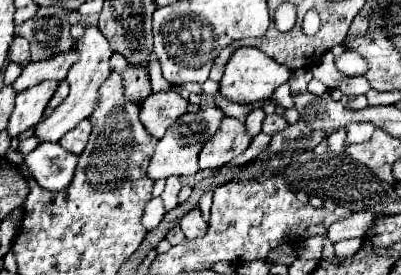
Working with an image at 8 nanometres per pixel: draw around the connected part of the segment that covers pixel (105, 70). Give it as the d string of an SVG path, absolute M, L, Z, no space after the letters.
M85 26L83 36L75 42L75 54L77 54L77 62L69 68L67 74L67 82L71 86L69 96L47 116L43 118L39 124L35 124L35 138L39 142L57 142L65 132L69 132L71 128L75 128L75 124L79 124L79 120L87 118L93 108L95 108L95 100L97 100L97 90L99 84L103 84L103 80L111 74L111 66L109 66L109 56L113 54L113 50L109 48L105 36L99 32L97 26Z

